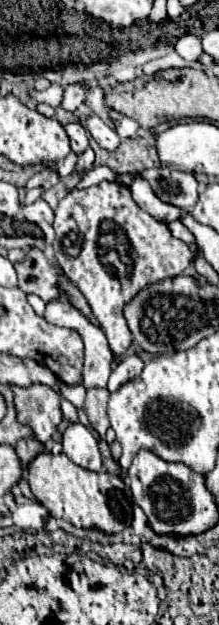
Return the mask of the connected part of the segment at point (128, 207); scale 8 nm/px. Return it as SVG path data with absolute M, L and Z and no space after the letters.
M102 181L98 185L92 185L86 189L76 189L76 191L68 193L58 203L54 213L56 213L56 219L54 219L56 239L54 239L52 247L54 247L54 255L56 255L60 269L86 297L94 317L98 319L100 327L106 333L106 339L108 339L114 359L120 355L126 355L126 351L132 345L132 333L130 333L126 317L124 317L124 307L144 287L164 281L168 277L180 275L192 263L192 255L190 255L188 245L180 239L174 239L172 233L168 231L166 223L158 223L152 215L142 211L134 203L130 189L124 183L116 185L116 181Z

